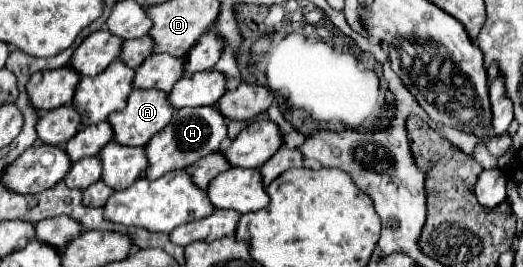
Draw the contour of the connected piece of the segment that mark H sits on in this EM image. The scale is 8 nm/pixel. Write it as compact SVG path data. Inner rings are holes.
M185 107L175 113L171 123L157 133L149 143L147 143L147 159L149 159L149 169L147 169L147 179L159 179L171 169L185 169L193 165L193 161L219 151L221 141L227 137L227 123L225 117L219 113L217 107Z

